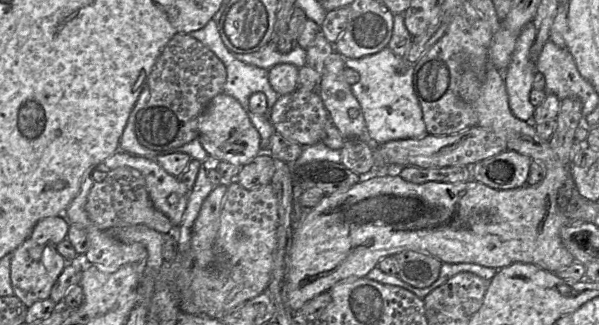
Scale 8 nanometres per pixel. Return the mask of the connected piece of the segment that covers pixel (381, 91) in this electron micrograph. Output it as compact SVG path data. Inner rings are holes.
M388 46L378 53L357 59L344 59L345 66L356 71L360 80L351 92L361 106L366 124L366 139L373 145L428 135L422 110L413 89L414 64L402 60ZM405 68L404 71L401 69Z

